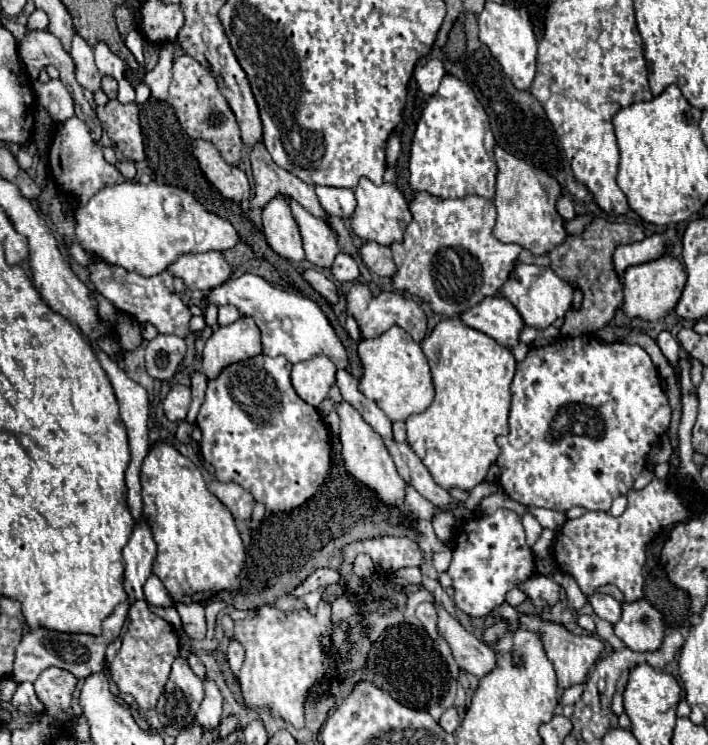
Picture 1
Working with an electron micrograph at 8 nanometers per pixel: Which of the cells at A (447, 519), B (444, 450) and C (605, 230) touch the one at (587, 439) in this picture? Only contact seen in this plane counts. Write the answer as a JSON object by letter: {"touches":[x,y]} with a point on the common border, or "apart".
{"A":"apart","B":{"touches":[508,414]},"C":{"touches":[576,336]}}

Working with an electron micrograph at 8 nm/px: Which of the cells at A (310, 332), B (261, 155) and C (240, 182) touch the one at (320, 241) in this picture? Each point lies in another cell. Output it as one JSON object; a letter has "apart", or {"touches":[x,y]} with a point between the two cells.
{"A":"apart","B":{"touches":[304,207]},"C":"apart"}

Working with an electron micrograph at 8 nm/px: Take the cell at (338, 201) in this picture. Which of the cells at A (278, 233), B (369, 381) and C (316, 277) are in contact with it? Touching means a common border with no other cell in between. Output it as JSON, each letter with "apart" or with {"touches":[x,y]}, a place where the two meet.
{"A":"apart","B":"apart","C":"apart"}

